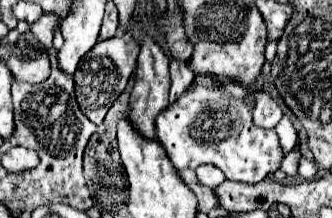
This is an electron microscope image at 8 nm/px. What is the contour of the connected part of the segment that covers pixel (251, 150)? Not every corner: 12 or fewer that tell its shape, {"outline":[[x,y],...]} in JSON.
{"outline":[[192,81],[156,117],[176,169],[260,183],[284,157],[246,101]]}

